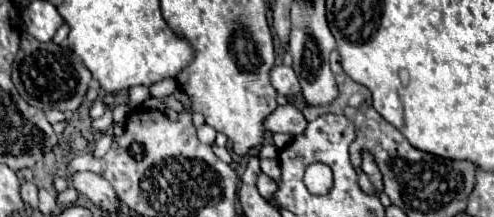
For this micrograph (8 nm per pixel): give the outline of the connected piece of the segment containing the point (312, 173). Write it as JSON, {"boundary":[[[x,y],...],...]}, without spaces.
{"boundary":[[[312,164],[312,166],[308,166],[308,170],[306,170],[306,174],[304,174],[304,184],[306,184],[306,188],[312,192],[312,194],[324,194],[324,192],[328,192],[328,190],[314,190],[314,186],[316,184],[324,184],[324,186],[328,186],[332,182],[332,170],[326,166],[326,164]]]}

